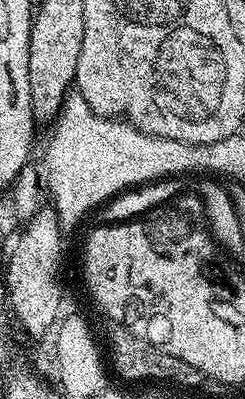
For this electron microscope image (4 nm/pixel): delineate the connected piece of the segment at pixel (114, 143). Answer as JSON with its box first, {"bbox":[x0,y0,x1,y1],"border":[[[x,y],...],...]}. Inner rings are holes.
{"bbox":[44,92,224,228],"border":[[[78,92],[69,93],[64,99],[64,104],[51,123],[50,129],[52,131],[48,134],[48,143],[44,146],[44,186],[52,197],[51,209],[56,211],[60,225],[64,228],[78,225],[95,206],[103,207],[109,200],[129,188],[181,176],[180,174],[186,173],[187,170],[208,172],[212,162],[216,162],[212,154],[216,154],[220,146],[224,146],[224,138],[193,144],[182,138],[163,138],[147,134],[127,120],[103,118],[92,111],[90,104],[86,104],[86,100]]]}

